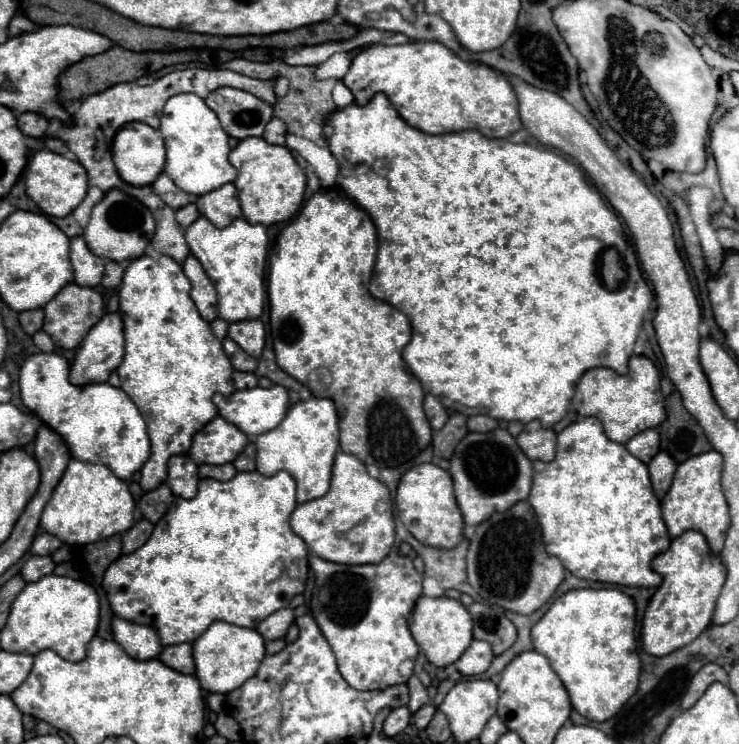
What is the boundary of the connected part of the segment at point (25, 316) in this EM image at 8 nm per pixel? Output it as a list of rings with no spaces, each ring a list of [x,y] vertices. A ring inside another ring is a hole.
[[[32,309],[32,311],[20,313],[20,325],[28,335],[34,335],[36,331],[40,331],[42,323],[44,323],[44,311],[42,309]]]

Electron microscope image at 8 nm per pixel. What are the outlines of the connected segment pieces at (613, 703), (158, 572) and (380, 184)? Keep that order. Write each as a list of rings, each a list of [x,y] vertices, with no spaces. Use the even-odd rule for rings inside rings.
[[[572,589],[558,597],[532,627],[534,649],[548,657],[582,717],[606,721],[636,693],[640,657],[634,651],[634,627],[636,605],[618,589]]]
[[[250,471],[238,473],[230,481],[202,479],[194,499],[174,499],[144,547],[130,555],[120,555],[106,569],[102,589],[106,591],[112,613],[120,619],[154,627],[164,647],[194,643],[214,621],[254,629],[274,611],[288,607],[290,599],[305,589],[308,549],[290,529],[294,507],[296,483],[286,471],[278,471],[272,477]]]
[[[384,93],[374,95],[374,99],[360,107],[352,103],[346,109],[330,115],[330,127],[334,133],[328,139],[330,151],[340,159],[338,185],[352,197],[362,209],[366,209],[378,229],[380,249],[374,265],[374,277],[370,281],[370,293],[402,311],[412,323],[412,339],[404,347],[402,357],[412,371],[412,375],[422,383],[426,393],[436,395],[446,409],[470,415],[490,415],[498,421],[520,421],[526,424],[538,419],[544,427],[558,423],[570,405],[574,387],[578,379],[594,367],[608,367],[620,375],[628,373],[628,359],[632,355],[634,343],[638,339],[644,313],[650,309],[654,295],[644,281],[636,251],[628,243],[624,227],[618,215],[606,205],[598,189],[592,185],[588,175],[574,163],[566,161],[554,151],[532,147],[528,143],[510,143],[508,139],[488,139],[480,131],[458,131],[444,135],[428,135],[404,123],[398,111],[392,107]],[[608,249],[616,249],[624,261],[624,271],[618,277],[616,287],[610,287],[602,275],[602,255]]]

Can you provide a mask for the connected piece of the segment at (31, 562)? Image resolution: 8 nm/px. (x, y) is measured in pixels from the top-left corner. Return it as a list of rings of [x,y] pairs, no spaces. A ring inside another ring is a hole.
[[[32,555],[22,567],[22,577],[26,583],[30,583],[44,575],[50,575],[54,571],[54,567],[56,567],[56,563],[52,561],[52,557],[34,557]]]

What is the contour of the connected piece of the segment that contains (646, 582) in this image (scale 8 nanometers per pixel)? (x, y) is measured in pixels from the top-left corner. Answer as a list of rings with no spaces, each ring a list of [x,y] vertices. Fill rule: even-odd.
[[[584,417],[584,419],[568,425],[562,433],[558,433],[558,445],[556,445],[554,461],[550,461],[550,463],[534,461],[534,485],[532,485],[528,501],[534,507],[538,523],[542,527],[542,541],[544,541],[546,553],[558,557],[572,575],[576,575],[580,579],[590,579],[590,581],[600,581],[600,583],[614,583],[614,585],[624,585],[624,587],[658,587],[662,583],[662,577],[656,571],[652,571],[650,563],[656,555],[668,551],[670,535],[668,535],[668,529],[666,529],[666,525],[662,521],[662,515],[660,515],[660,501],[656,499],[656,495],[652,491],[648,467],[644,463],[640,463],[640,459],[636,459],[624,445],[610,441],[606,437],[604,429],[602,429],[602,423],[596,417]]]

